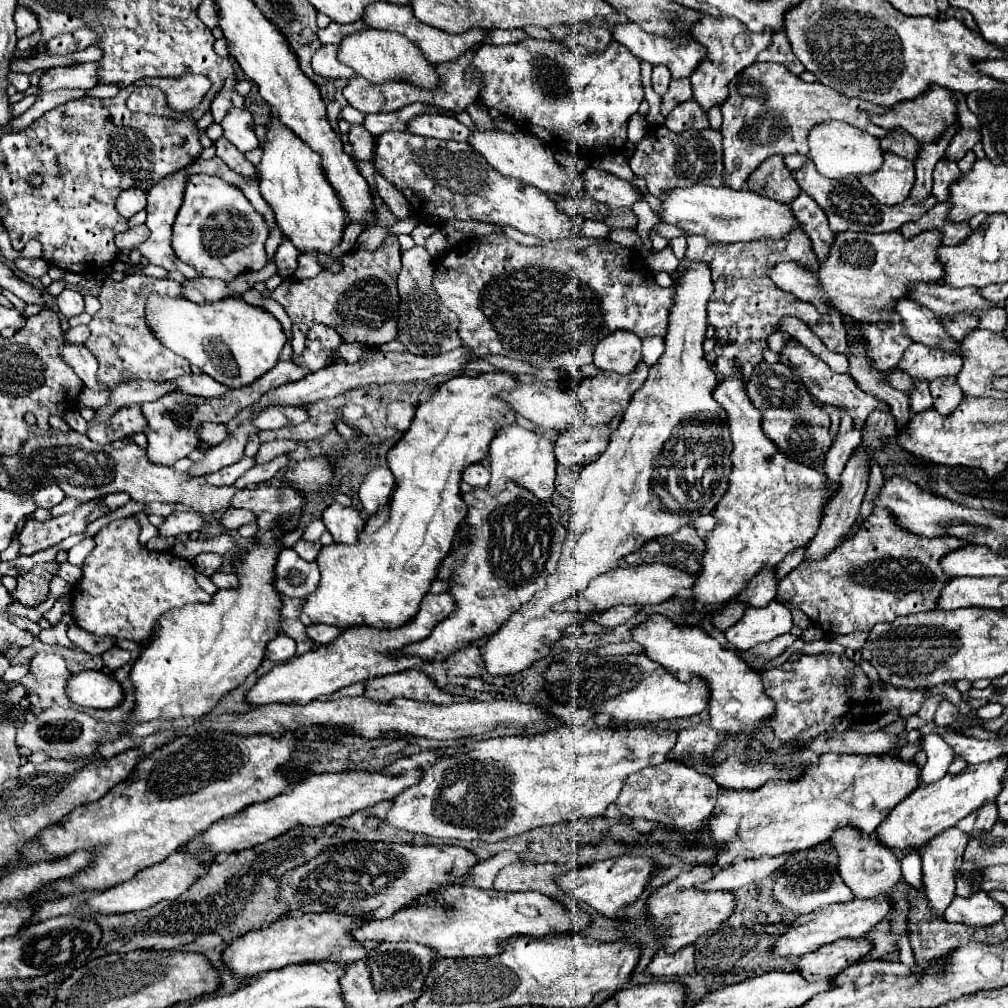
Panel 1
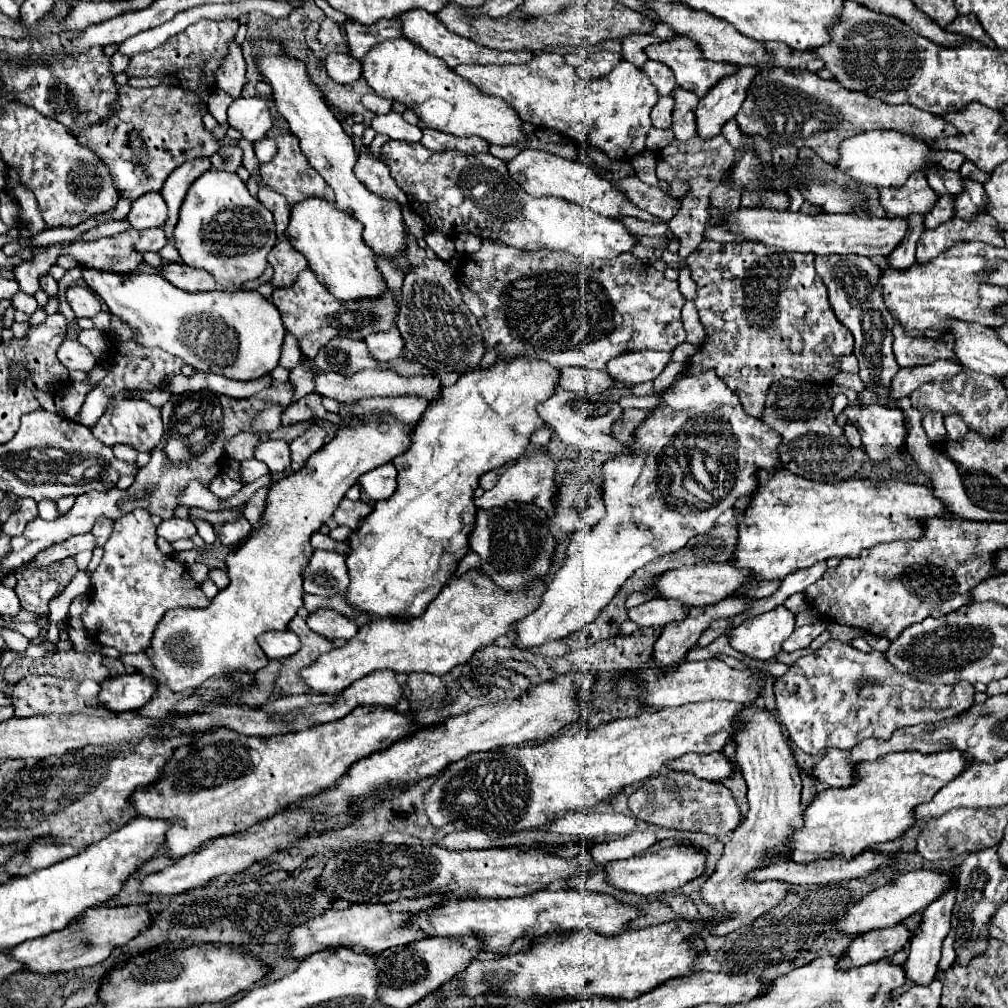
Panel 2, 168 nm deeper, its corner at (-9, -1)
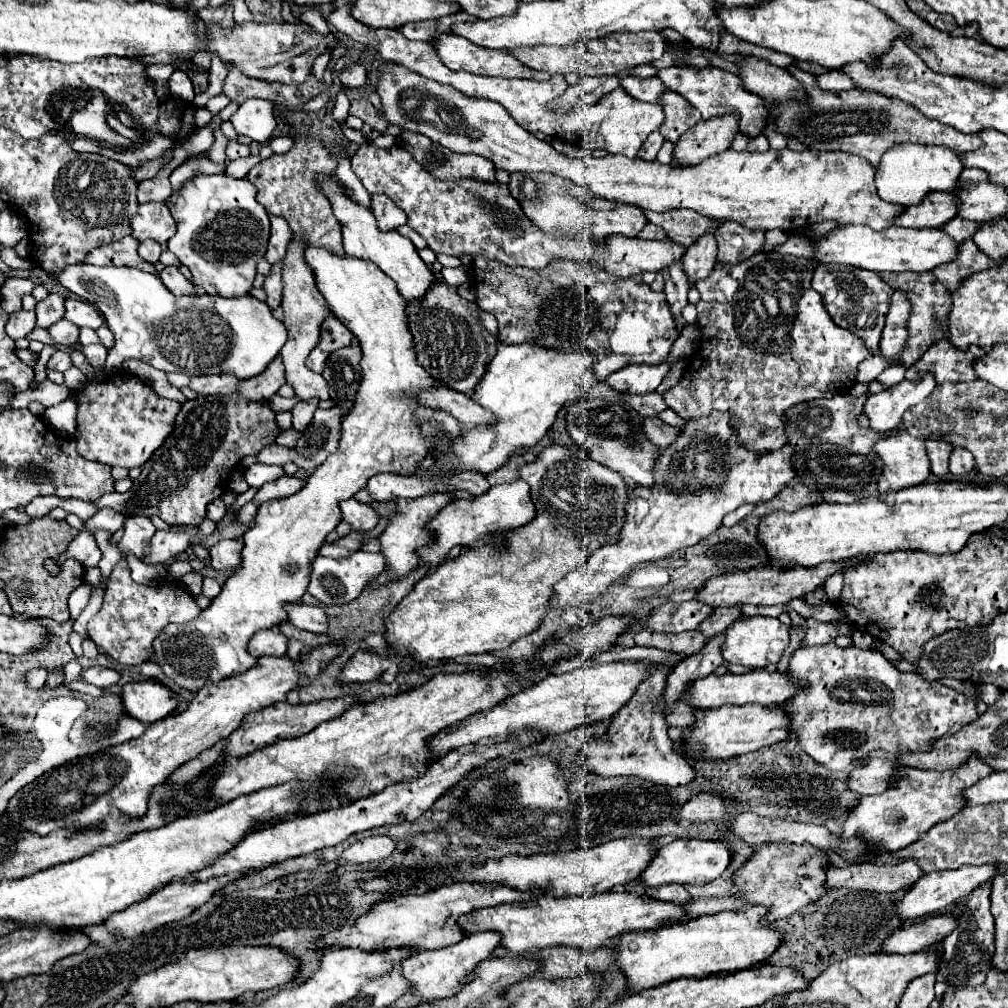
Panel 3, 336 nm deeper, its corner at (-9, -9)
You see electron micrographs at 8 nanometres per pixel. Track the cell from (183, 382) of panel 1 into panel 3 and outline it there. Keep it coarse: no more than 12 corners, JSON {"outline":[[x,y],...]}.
{"outline":[[281,357],[239,383],[239,393],[267,401],[285,383]]}

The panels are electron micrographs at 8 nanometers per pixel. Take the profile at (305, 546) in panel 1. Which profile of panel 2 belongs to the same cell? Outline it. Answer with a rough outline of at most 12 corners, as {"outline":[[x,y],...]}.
{"outline":[[315,533],[313,549],[345,553],[347,543],[337,543],[329,535]]}

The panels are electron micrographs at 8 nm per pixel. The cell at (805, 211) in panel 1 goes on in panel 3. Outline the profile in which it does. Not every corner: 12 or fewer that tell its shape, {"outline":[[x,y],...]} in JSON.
{"outline":[[819,263],[811,287],[873,355],[893,289],[877,273]]}

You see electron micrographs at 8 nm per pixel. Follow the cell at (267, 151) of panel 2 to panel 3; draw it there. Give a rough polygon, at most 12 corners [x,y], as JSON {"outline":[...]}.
{"outline":[[273,137],[273,153],[287,153],[293,145],[291,137]]}

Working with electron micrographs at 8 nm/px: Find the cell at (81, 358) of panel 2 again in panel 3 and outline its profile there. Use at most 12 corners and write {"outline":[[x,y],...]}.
{"outline":[[61,351],[53,353],[47,369],[65,373],[71,357]]}

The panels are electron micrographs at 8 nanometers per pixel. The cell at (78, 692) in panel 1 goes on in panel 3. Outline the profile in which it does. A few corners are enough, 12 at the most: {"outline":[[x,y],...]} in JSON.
{"outline":[[153,679],[127,683],[127,715],[145,725],[177,713],[181,695]]}

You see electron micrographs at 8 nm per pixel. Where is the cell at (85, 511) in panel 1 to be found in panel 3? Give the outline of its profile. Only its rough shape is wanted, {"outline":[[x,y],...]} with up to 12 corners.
{"outline":[[265,401],[183,405],[129,493],[97,509],[197,527],[279,435]]}

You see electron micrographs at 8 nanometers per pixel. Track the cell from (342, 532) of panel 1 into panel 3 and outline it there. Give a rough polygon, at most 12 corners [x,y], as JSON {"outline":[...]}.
{"outline":[[357,499],[341,503],[343,519],[353,531],[371,531],[379,515]]}

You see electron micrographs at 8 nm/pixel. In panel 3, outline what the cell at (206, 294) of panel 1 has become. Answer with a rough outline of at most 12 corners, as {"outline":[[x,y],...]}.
{"outline":[[165,267],[159,279],[173,295],[195,295],[195,287],[177,267]]}

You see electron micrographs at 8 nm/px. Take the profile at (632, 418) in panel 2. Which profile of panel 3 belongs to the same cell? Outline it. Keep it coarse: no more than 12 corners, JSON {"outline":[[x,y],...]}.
{"outline":[[659,417],[643,419],[645,437],[661,449],[679,437],[679,429]]}

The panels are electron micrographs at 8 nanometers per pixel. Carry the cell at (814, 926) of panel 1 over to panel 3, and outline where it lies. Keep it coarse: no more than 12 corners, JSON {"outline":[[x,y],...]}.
{"outline":[[995,863],[927,873],[895,905],[901,919],[947,909],[997,875]]}

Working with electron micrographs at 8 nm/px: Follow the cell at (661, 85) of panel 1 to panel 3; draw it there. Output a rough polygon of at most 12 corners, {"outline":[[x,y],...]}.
{"outline":[[623,75],[621,87],[637,101],[657,101],[665,85],[657,77]]}

